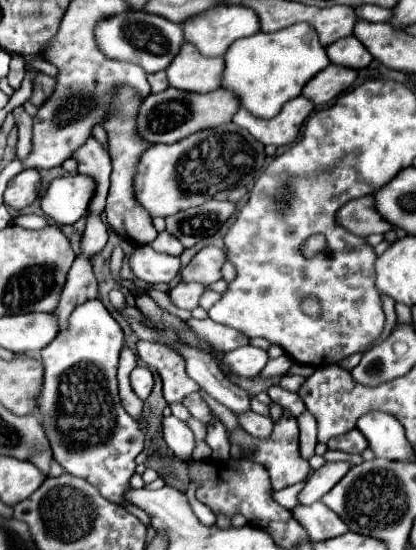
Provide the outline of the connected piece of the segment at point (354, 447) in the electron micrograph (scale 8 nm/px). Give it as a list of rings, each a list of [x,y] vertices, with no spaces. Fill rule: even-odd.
[[[353,429],[351,433],[345,433],[343,437],[331,439],[327,447],[335,451],[345,451],[345,453],[361,453],[367,449],[367,439],[357,429]]]

